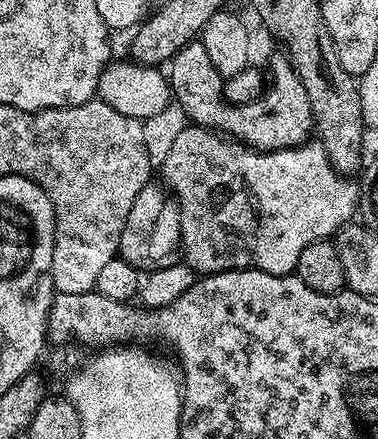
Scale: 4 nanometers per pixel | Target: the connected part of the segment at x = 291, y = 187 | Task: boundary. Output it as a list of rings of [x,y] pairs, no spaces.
[[[185,125],[170,141],[161,171],[165,174],[164,186],[181,208],[184,262],[201,275],[242,269],[292,275],[307,245],[320,239],[332,240],[359,211],[358,184],[333,168],[317,141],[306,141],[300,147],[278,151],[259,151],[250,149],[236,138],[210,131],[208,127]]]

